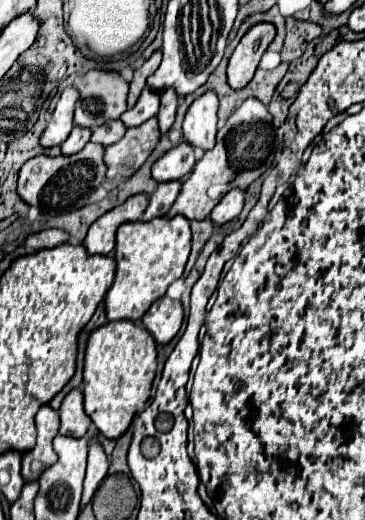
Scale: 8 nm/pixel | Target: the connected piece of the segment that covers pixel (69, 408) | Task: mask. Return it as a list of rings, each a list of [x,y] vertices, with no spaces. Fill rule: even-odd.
[[[72,390],[60,408],[60,434],[72,436],[72,438],[84,438],[88,428],[92,426],[90,416],[84,412],[84,396],[82,390]]]

